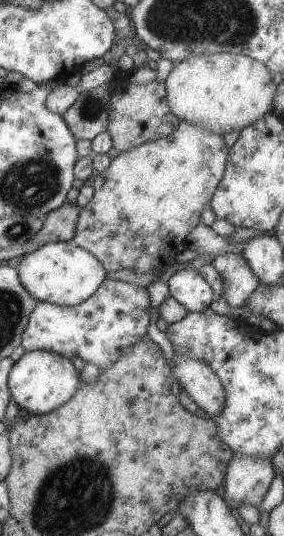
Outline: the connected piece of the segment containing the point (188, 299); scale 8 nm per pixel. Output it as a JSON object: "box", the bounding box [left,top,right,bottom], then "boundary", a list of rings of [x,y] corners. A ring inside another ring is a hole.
{"box":[168,266,216,313],"boundary":[[[182,266],[168,281],[170,296],[186,309],[187,313],[209,309],[216,299],[212,287],[198,270],[192,266]]]}

